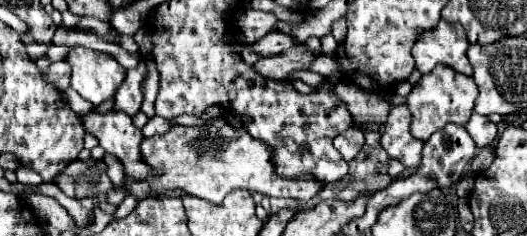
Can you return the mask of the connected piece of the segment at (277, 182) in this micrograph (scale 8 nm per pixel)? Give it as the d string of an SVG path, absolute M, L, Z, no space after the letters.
M211 120L203 128L175 126L167 134L145 138L141 142L141 156L143 162L159 174L151 176L151 180L131 180L125 176L125 192L137 198L165 196L173 190L181 190L183 194L203 198L211 204L221 204L229 192L241 188L251 194L261 192L265 196L297 198L307 202L321 190L321 184L311 180L311 176L301 180L277 176L271 164L271 150L263 142L251 138L245 128L235 128L225 120Z

